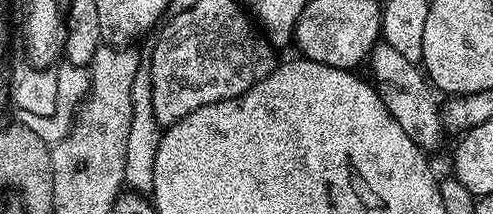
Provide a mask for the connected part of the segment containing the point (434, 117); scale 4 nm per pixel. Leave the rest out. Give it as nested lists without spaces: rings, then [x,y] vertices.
[[[380,43],[371,50],[370,65],[375,72],[374,80],[377,82],[379,95],[385,107],[389,115],[393,115],[397,123],[401,123],[405,135],[409,135],[409,139],[413,139],[413,143],[417,143],[424,151],[437,148],[443,141],[444,114],[441,112],[441,101],[439,105],[440,94],[427,80],[424,70],[416,62],[405,59],[396,48],[386,43]]]

